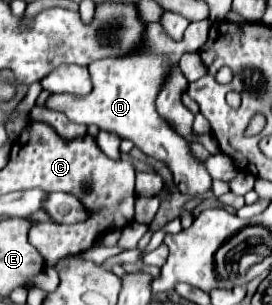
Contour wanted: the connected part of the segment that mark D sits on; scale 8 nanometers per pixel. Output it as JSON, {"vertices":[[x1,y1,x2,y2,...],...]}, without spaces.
{"vertices":[[195,21,187,27,185,37,181,41,173,41,159,23,147,23,143,31,143,45,131,55,119,57,119,59,97,59,89,65,91,79,93,79,93,91,89,95,53,95,47,101,49,109,63,111,69,121,73,123,85,123,85,125,97,125,99,129,107,129,117,133,123,139,131,139,135,147,139,147,147,157,159,159,167,165,167,169,173,175,173,183,177,189,185,195,201,195,211,189,211,175,207,173,203,161,193,157,193,151,189,143,183,137,177,137,175,131,159,117,155,111,155,99,159,95,159,89,169,77,169,71,179,63,179,57,183,53,195,53,199,51,199,45,207,41,211,21]]}

